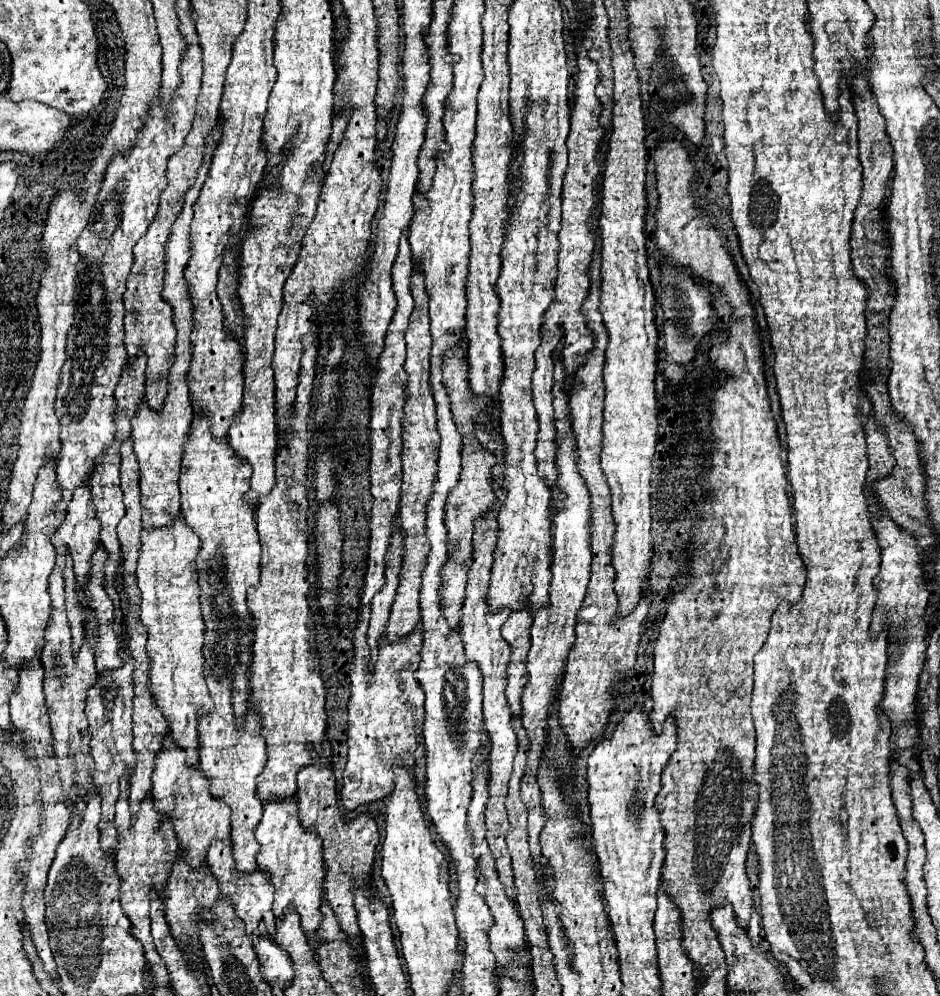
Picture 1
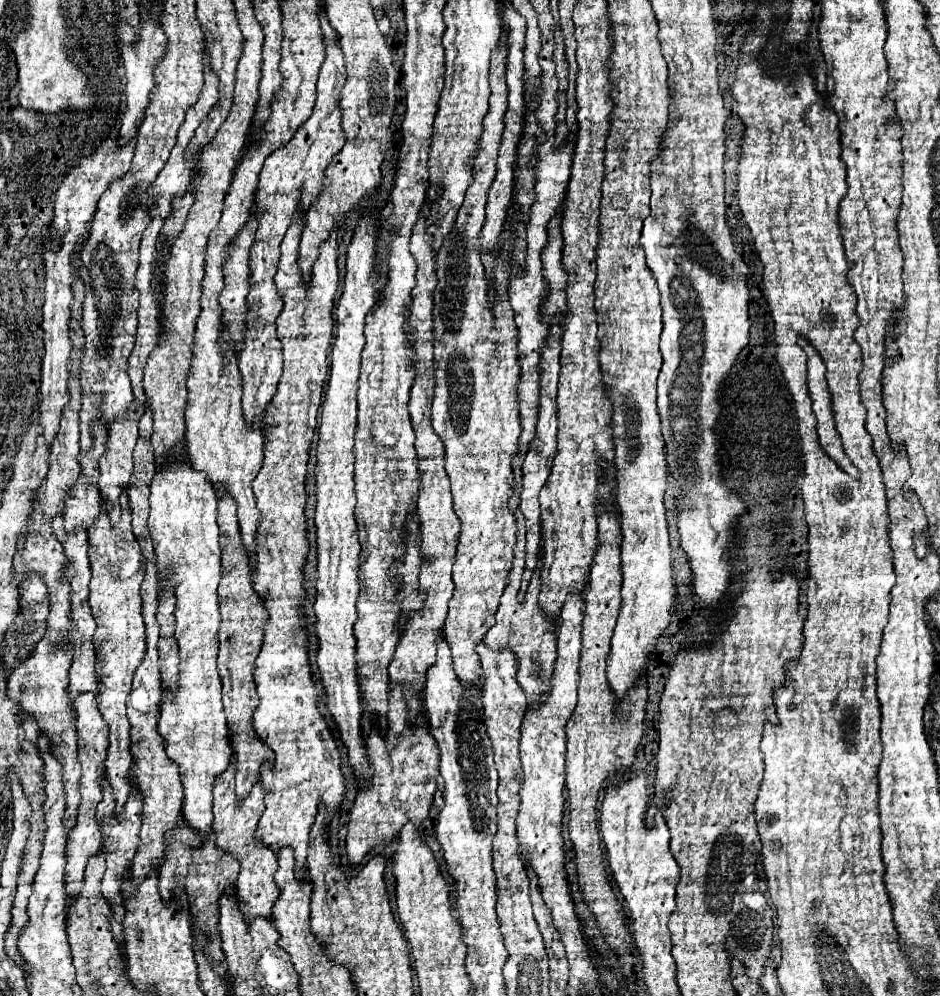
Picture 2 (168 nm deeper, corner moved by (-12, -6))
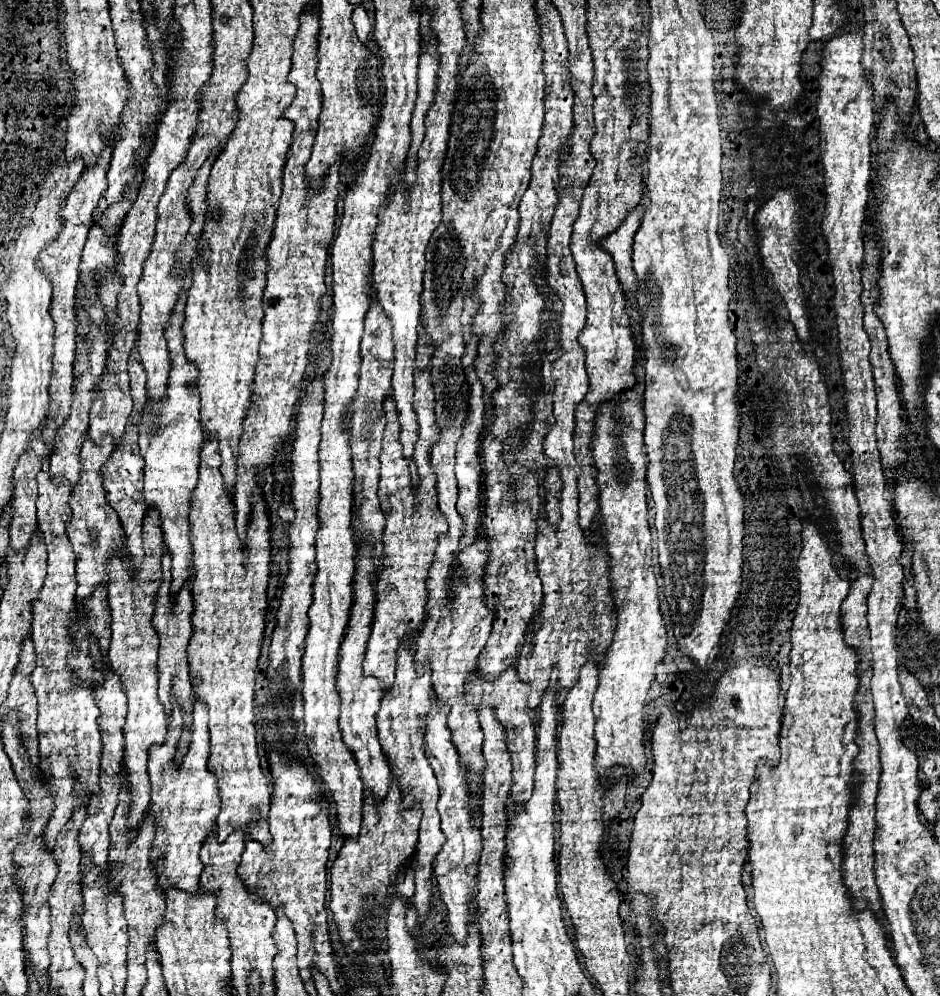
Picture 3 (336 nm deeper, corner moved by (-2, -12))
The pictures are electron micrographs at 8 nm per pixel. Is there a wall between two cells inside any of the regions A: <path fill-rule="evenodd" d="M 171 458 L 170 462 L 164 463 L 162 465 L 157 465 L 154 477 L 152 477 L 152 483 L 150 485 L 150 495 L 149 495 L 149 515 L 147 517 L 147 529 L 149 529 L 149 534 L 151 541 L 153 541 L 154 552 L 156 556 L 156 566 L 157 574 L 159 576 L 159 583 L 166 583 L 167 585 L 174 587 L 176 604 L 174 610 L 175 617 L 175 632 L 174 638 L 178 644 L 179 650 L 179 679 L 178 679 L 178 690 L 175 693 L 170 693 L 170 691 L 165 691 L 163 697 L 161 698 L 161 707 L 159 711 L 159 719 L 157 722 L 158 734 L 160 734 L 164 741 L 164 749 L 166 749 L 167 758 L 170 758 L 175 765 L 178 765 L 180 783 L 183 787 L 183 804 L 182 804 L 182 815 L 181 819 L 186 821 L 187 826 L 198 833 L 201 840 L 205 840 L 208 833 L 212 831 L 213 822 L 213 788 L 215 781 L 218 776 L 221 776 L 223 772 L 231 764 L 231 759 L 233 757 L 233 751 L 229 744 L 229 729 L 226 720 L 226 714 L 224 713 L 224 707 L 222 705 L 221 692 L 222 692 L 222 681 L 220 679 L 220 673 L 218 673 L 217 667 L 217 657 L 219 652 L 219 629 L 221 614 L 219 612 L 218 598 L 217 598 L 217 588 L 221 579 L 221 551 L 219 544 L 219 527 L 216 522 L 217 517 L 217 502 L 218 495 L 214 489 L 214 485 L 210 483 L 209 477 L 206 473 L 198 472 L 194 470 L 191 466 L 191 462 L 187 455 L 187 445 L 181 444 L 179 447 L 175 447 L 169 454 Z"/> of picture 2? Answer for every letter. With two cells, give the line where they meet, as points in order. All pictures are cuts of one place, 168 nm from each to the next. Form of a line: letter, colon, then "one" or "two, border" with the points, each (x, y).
A: one

